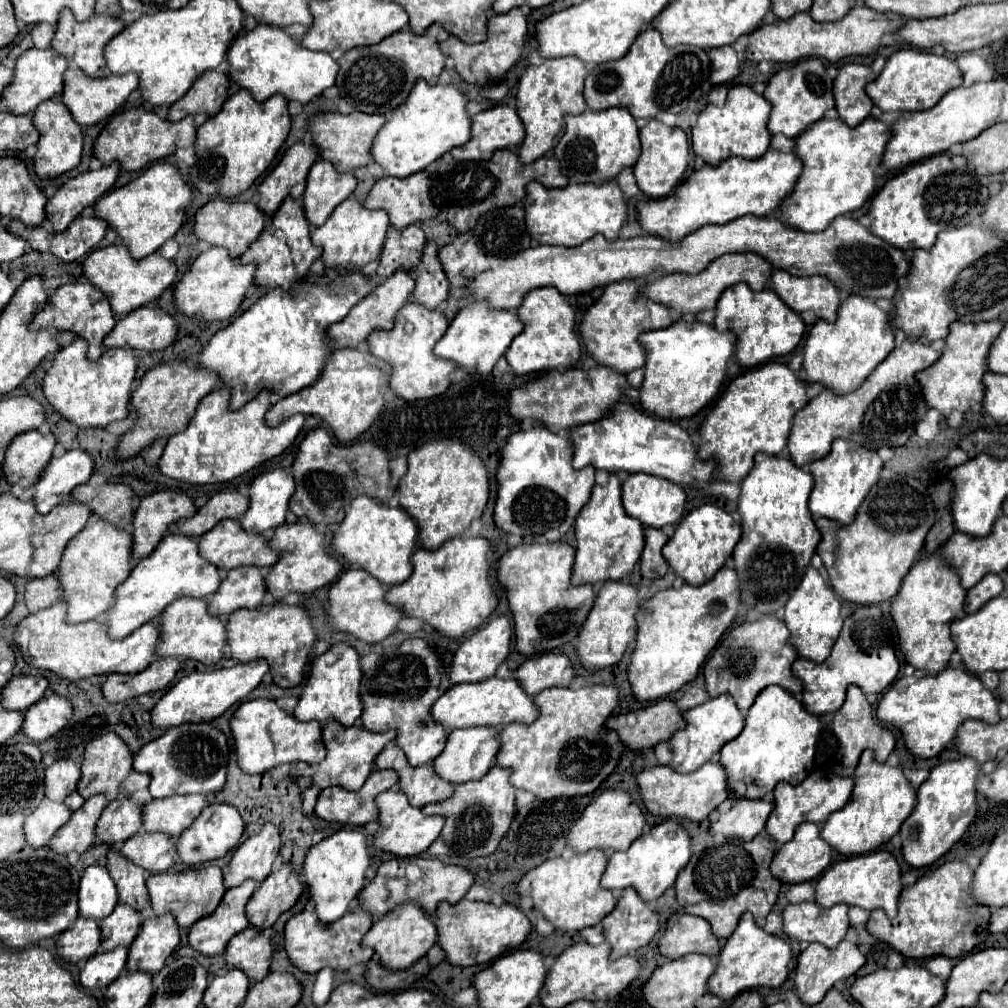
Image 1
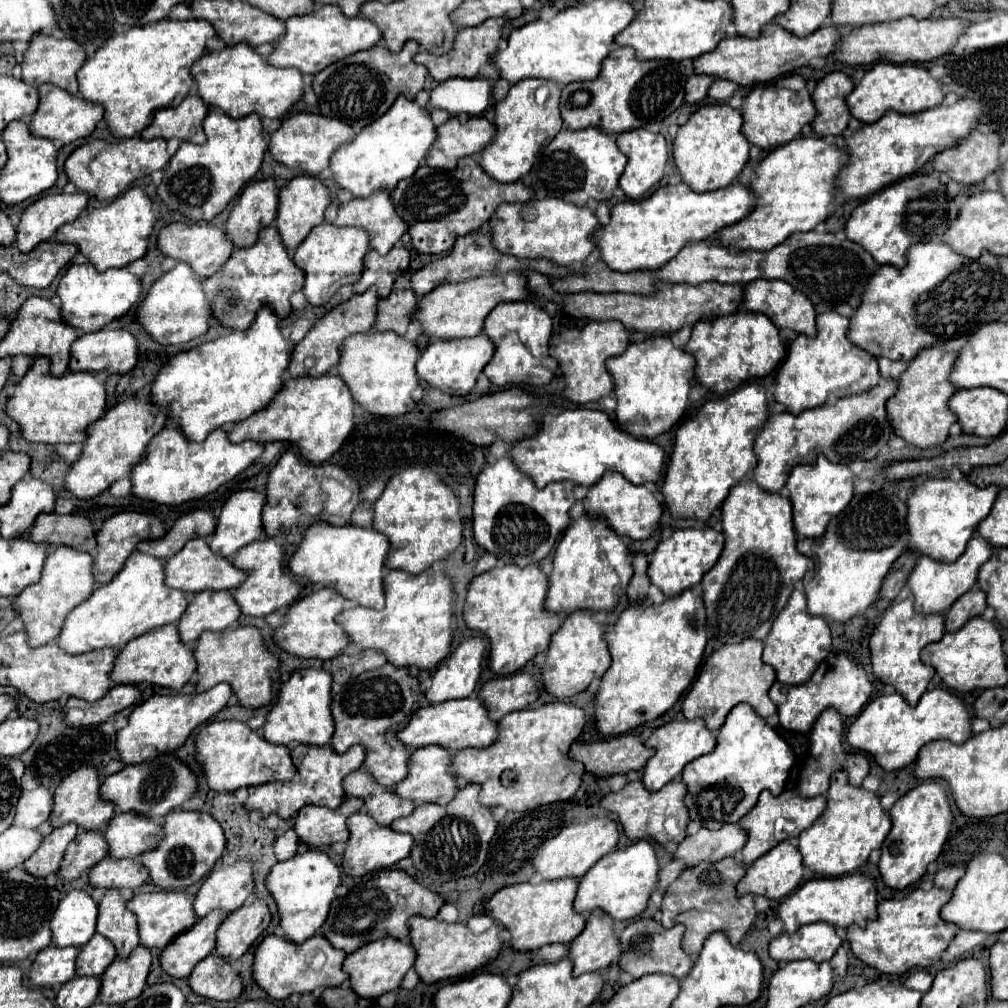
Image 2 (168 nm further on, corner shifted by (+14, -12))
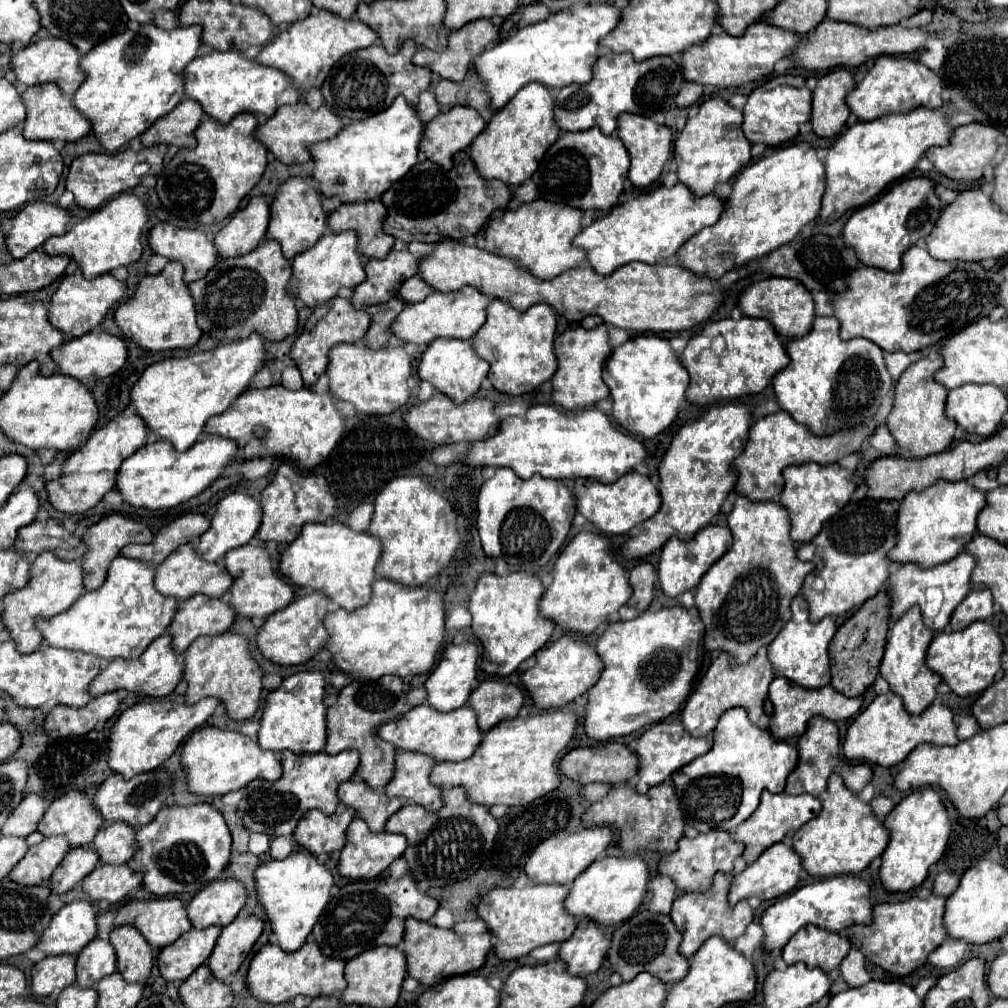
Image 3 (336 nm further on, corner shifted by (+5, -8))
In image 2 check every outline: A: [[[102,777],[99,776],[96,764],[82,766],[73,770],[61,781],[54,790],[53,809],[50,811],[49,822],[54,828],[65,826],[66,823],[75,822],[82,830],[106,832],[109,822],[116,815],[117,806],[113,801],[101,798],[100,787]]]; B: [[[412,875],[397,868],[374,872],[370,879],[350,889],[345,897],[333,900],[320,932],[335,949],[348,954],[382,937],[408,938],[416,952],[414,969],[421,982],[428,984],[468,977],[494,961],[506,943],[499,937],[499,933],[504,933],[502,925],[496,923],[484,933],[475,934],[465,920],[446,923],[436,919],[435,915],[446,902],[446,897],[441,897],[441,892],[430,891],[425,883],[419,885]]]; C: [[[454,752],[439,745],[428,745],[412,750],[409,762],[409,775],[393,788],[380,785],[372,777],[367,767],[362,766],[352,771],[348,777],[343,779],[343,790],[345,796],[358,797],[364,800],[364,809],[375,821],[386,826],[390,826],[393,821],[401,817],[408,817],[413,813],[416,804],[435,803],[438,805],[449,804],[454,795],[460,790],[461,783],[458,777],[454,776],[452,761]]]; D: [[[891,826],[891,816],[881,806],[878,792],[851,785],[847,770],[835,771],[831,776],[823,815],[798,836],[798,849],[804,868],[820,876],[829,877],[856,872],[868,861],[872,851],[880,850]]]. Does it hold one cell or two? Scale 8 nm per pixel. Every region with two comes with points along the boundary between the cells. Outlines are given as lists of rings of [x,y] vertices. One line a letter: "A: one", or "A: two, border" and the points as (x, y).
A: one
B: two, border (434, 917), (413, 915), (407, 922), (409, 938)
C: two, border (391, 788), (401, 796), (410, 798), (416, 803)
D: one

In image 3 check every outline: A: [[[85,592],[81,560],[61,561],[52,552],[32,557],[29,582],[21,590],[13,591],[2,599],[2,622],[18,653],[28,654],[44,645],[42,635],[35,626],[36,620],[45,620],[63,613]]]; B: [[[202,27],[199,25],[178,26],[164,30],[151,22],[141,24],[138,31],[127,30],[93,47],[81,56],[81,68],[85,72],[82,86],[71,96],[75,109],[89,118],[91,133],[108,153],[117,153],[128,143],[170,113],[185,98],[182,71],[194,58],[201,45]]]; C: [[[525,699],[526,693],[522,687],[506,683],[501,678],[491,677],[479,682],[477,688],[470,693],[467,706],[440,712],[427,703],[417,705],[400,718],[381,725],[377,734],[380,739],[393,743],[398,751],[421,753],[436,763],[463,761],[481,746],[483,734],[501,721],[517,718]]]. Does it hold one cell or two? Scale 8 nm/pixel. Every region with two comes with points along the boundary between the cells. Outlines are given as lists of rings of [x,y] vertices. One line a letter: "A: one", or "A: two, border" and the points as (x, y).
A: one
B: one
C: two, border (467, 706), (474, 712), (476, 725), (482, 734)

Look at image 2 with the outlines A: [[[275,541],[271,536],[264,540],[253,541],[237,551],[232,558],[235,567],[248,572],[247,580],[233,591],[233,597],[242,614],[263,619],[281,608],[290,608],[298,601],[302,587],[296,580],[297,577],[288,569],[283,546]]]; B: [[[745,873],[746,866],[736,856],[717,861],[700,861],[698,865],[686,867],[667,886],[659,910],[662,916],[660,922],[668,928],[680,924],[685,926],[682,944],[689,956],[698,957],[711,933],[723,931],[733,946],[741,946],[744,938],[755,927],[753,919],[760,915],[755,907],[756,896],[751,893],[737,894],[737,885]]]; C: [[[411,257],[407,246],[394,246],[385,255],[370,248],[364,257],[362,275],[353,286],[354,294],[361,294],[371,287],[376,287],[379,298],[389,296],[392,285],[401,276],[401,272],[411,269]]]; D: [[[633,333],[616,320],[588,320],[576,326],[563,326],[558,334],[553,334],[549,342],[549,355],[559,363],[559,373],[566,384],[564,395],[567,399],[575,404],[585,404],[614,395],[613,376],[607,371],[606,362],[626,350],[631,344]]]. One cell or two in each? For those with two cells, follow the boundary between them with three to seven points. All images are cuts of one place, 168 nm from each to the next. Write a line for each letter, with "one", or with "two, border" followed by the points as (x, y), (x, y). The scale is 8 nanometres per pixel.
A: one
B: one
C: one
D: one

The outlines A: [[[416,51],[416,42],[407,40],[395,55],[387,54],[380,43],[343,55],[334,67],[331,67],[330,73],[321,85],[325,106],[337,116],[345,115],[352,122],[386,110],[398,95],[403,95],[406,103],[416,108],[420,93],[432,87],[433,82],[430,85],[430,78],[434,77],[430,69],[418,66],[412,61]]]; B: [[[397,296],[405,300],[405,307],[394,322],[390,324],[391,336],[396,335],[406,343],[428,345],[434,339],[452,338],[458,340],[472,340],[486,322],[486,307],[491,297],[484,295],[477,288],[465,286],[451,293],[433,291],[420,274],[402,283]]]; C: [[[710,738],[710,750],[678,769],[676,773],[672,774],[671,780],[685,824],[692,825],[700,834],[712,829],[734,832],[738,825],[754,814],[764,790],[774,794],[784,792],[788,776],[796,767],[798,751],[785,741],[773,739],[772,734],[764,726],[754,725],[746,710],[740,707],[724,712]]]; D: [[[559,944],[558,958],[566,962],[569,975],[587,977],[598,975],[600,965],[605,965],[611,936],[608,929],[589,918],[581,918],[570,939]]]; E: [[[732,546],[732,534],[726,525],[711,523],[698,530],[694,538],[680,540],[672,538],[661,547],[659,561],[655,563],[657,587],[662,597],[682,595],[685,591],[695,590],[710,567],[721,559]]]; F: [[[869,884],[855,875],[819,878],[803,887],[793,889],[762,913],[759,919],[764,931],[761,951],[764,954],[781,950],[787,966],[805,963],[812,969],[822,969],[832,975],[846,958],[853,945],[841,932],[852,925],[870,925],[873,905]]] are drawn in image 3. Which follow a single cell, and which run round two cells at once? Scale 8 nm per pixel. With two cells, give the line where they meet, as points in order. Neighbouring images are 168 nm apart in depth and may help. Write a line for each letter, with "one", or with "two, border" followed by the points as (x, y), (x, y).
A: one
B: two, border (433, 292), (430, 292), (417, 302), (405, 304)
C: one
D: one
E: one
F: two, border (840, 934), (814, 924), (808, 924), (802, 926), (785, 943), (781, 950)

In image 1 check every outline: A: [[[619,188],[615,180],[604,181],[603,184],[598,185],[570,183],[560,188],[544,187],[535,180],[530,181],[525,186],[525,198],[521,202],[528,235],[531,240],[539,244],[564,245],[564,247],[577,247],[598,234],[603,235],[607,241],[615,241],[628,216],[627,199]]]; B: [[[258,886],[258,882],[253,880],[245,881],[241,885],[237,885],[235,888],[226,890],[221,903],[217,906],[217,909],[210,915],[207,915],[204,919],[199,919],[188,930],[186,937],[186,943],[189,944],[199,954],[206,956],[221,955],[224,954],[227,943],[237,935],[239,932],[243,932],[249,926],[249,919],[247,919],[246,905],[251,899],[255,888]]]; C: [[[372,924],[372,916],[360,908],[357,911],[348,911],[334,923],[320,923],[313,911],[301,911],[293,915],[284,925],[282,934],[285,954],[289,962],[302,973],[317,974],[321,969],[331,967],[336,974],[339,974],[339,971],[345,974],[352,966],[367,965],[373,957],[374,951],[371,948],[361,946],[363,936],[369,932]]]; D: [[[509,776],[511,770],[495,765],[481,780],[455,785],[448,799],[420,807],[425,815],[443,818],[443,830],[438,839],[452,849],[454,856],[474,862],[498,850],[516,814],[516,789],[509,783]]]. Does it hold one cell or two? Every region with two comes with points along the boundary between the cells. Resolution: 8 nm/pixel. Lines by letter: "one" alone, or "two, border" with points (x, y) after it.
A: one
B: one
C: one
D: one

